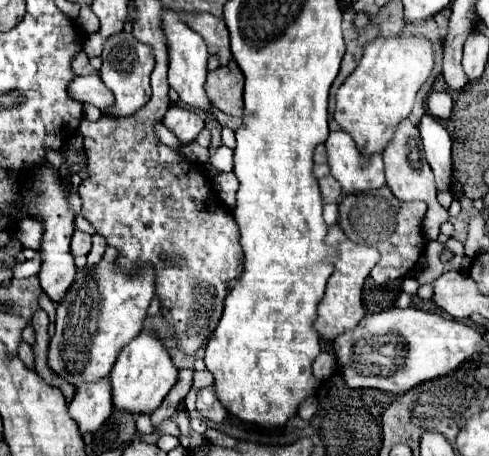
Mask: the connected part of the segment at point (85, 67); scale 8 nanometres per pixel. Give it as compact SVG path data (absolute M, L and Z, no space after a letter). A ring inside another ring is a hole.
M78 52L74 62L72 62L72 68L76 74L98 74L98 70L94 70L88 62L88 56L84 52Z

